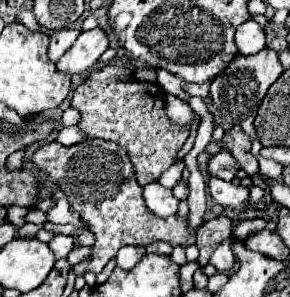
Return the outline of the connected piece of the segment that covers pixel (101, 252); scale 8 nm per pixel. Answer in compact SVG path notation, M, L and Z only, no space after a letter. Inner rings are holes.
M93 138L93 142L83 142L69 148L61 146L59 142L51 142L35 150L33 164L59 184L59 188L67 194L69 204L73 204L73 210L81 214L81 218L87 222L87 228L95 234L97 242L93 246L93 256L73 266L77 276L87 270L99 274L105 264L115 258L121 246L149 246L155 240L183 248L195 244L195 232L189 230L187 216L181 218L175 214L171 218L157 218L149 212L143 202L143 188L135 180L133 164L129 162L125 150L121 150L121 146L115 142Z

